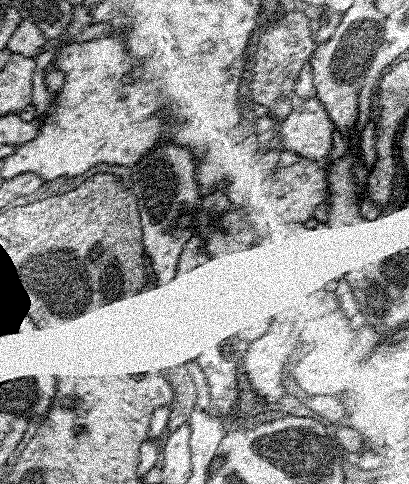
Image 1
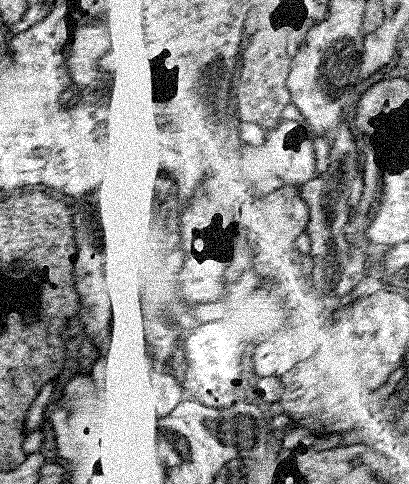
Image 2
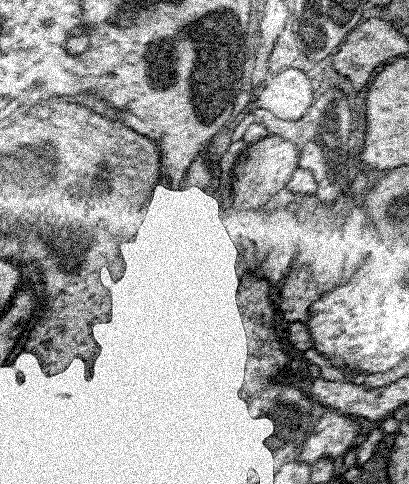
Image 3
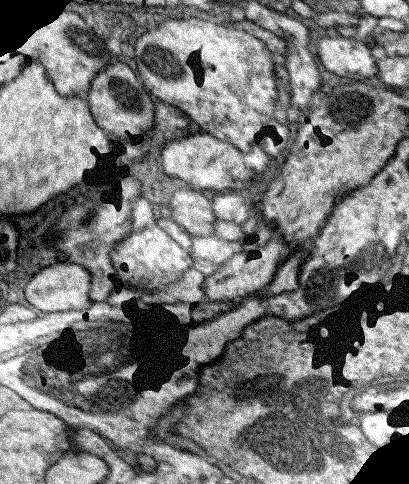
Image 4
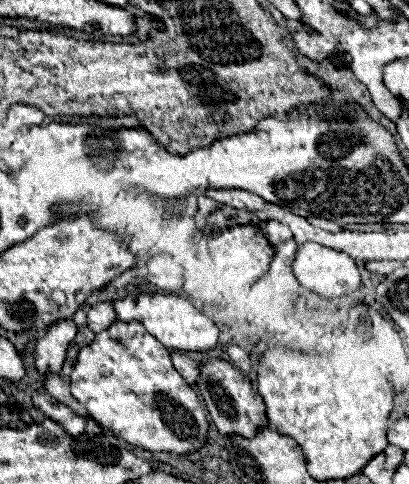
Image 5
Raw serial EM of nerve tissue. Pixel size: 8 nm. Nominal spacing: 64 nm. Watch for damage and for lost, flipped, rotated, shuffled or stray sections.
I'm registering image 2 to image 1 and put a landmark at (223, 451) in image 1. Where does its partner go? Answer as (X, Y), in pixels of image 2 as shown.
(178, 422)

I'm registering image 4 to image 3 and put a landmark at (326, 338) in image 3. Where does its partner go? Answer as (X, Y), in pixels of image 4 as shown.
(256, 111)

